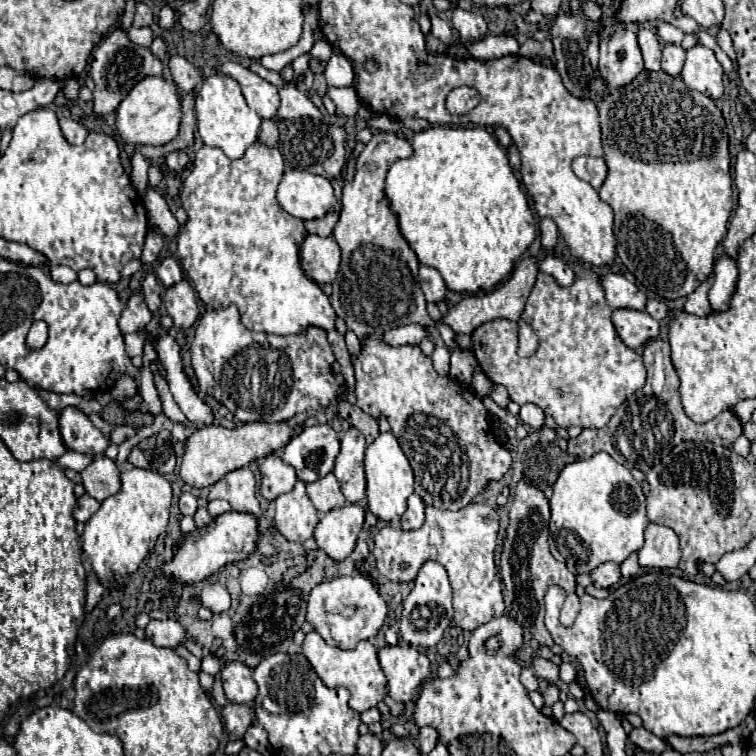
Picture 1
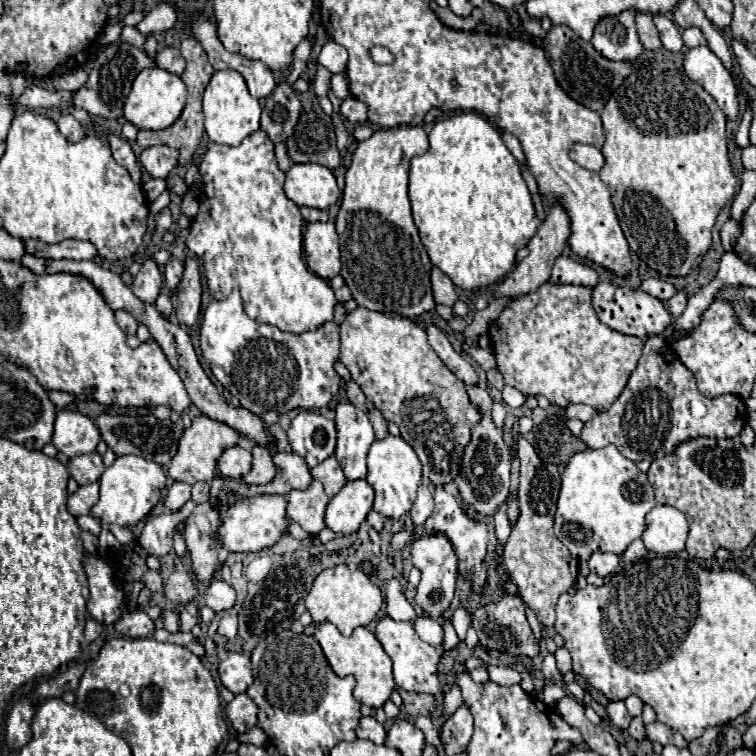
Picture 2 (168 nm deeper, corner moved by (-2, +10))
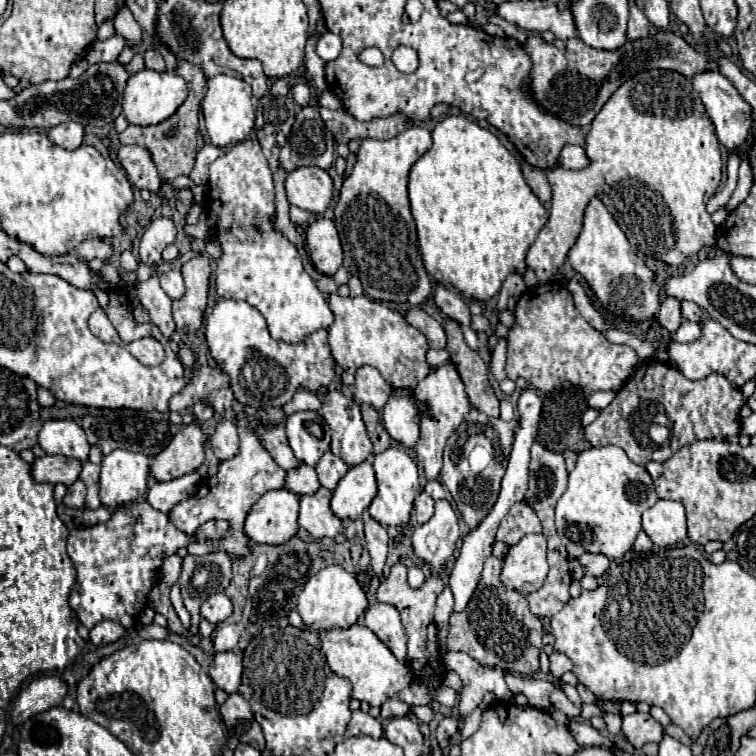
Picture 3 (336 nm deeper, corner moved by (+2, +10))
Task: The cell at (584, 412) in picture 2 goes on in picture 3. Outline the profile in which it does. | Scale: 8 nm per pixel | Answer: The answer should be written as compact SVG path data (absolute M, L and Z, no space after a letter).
M594 392L588 396L588 408L602 412L614 400L614 396L616 396L614 392Z

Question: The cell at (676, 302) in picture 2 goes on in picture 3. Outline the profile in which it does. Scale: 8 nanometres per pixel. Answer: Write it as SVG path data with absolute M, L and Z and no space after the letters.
M682 300L682 302L680 302L680 308L682 308L682 314L684 314L686 320L690 320L690 322L700 322L700 320L702 320L702 310L700 310L700 306L696 306L694 302Z

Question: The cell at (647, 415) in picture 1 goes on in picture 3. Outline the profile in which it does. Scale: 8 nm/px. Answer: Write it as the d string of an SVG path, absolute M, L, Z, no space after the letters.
M648 358L640 362L630 380L616 392L616 398L608 408L600 412L600 416L584 428L584 438L594 446L620 446L628 458L636 464L646 464L650 460L664 462L682 446L688 446L696 440L712 440L712 438L730 438L740 434L740 408L742 408L742 392L734 388L724 376L710 374L702 380L688 380L680 370L676 370L670 362L660 362L656 358Z

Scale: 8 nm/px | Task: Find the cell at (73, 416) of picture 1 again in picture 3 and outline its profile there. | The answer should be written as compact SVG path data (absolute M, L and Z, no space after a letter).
M48 420L40 432L40 446L46 454L62 454L78 460L88 460L90 444L82 426L74 420Z

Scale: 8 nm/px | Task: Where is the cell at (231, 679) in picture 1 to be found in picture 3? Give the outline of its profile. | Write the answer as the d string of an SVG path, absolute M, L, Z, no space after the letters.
M218 652L208 670L210 678L226 694L234 694L240 686L242 676L242 654L240 652Z

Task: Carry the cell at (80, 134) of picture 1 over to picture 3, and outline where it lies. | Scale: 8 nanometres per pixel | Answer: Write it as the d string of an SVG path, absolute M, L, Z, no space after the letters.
M64 122L64 124L58 124L58 126L50 128L48 136L58 146L62 146L66 150L74 150L74 148L78 148L82 144L84 128L78 122Z

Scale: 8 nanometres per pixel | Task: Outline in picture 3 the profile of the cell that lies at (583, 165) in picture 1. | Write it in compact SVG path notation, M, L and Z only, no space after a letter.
M564 146L560 152L560 166L562 168L572 168L572 170L580 170L580 168L588 168L590 158L586 156L586 150L582 146Z

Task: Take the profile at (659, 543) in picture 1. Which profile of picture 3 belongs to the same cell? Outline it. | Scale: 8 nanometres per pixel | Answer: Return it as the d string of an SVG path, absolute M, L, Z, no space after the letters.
M658 500L642 514L642 530L660 548L682 542L686 538L684 506L674 500Z

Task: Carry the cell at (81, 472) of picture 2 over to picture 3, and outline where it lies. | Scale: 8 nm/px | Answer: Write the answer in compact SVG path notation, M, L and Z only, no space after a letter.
M36 458L32 464L32 476L36 482L50 482L50 484L64 484L70 486L78 480L82 472L82 462L76 462L76 458Z

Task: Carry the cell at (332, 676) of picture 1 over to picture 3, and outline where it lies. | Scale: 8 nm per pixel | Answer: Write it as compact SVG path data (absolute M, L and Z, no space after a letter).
M354 624L346 630L328 630L322 638L322 652L326 654L330 670L352 682L352 696L360 702L368 702L370 706L382 706L388 698L392 698L412 682L412 672L408 670L408 666L398 662L394 654L366 626Z

